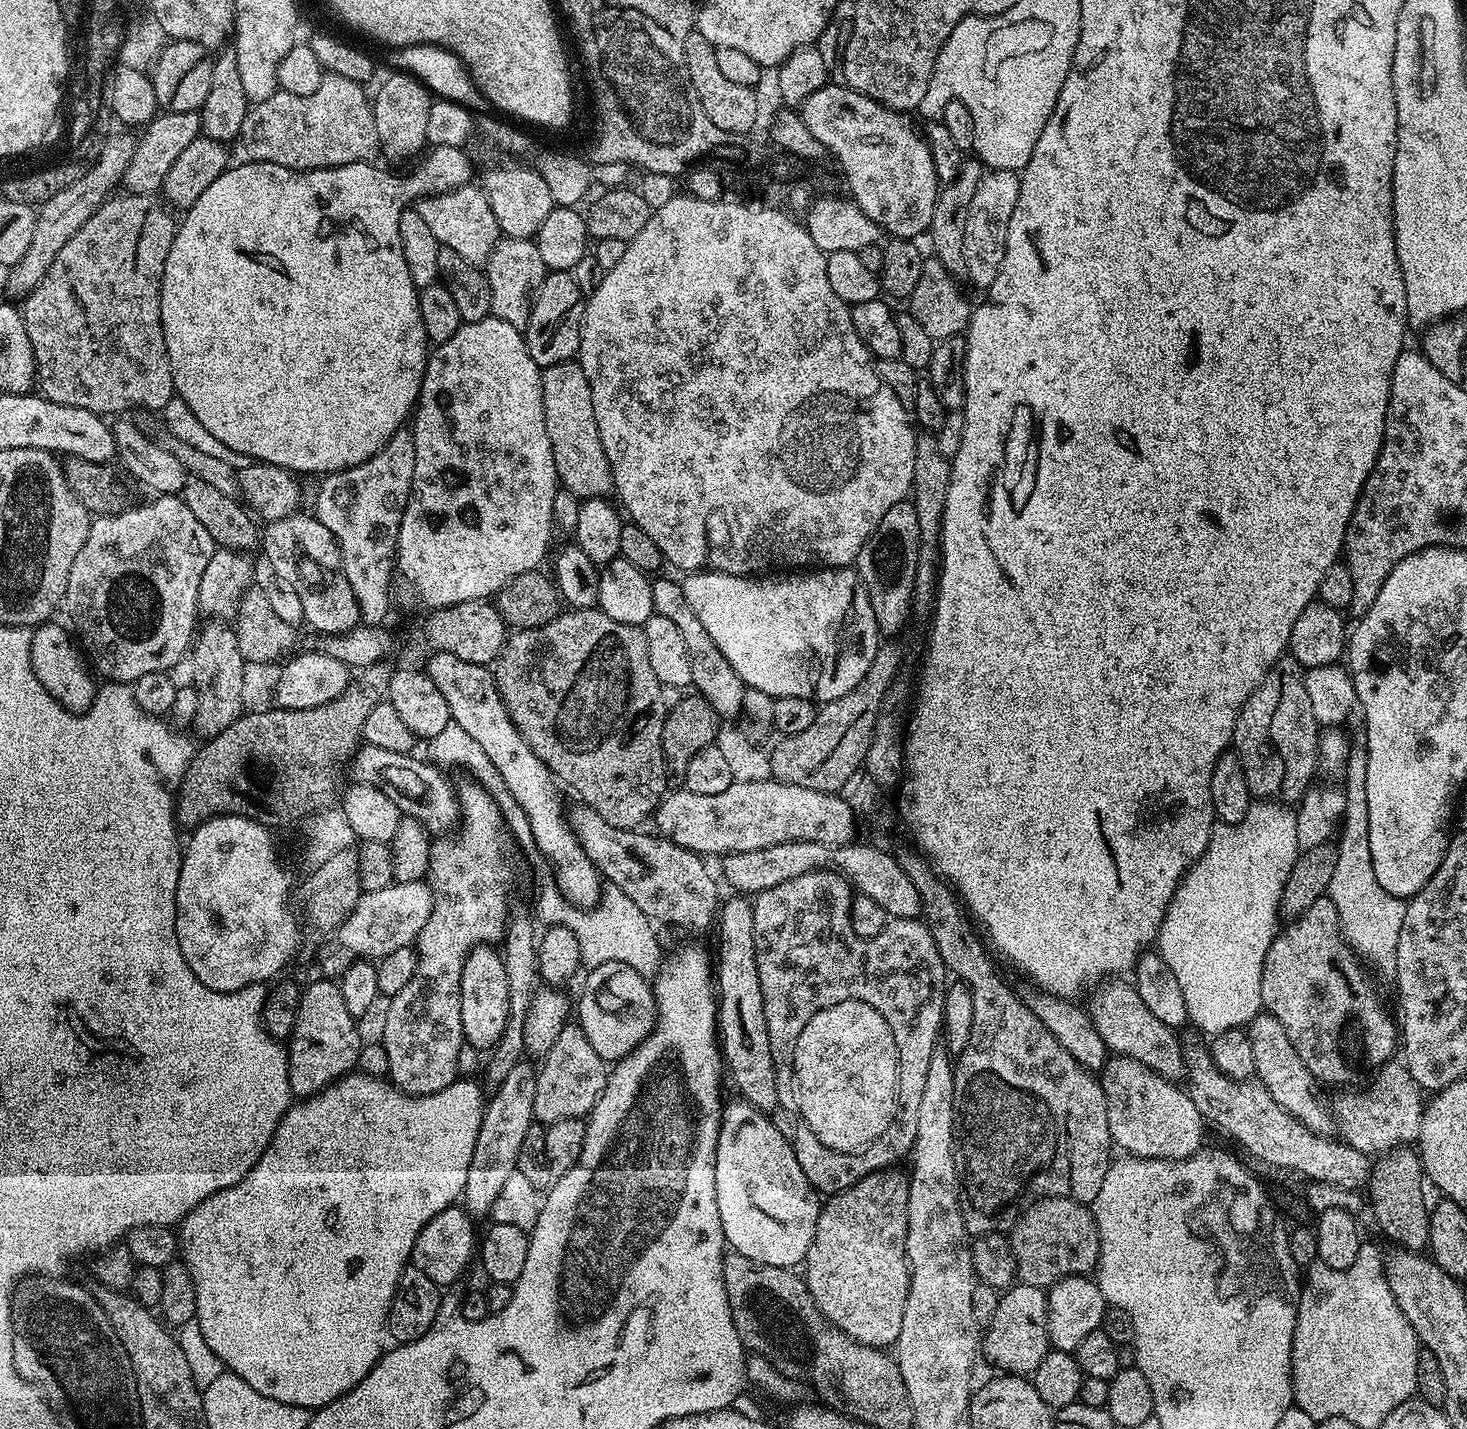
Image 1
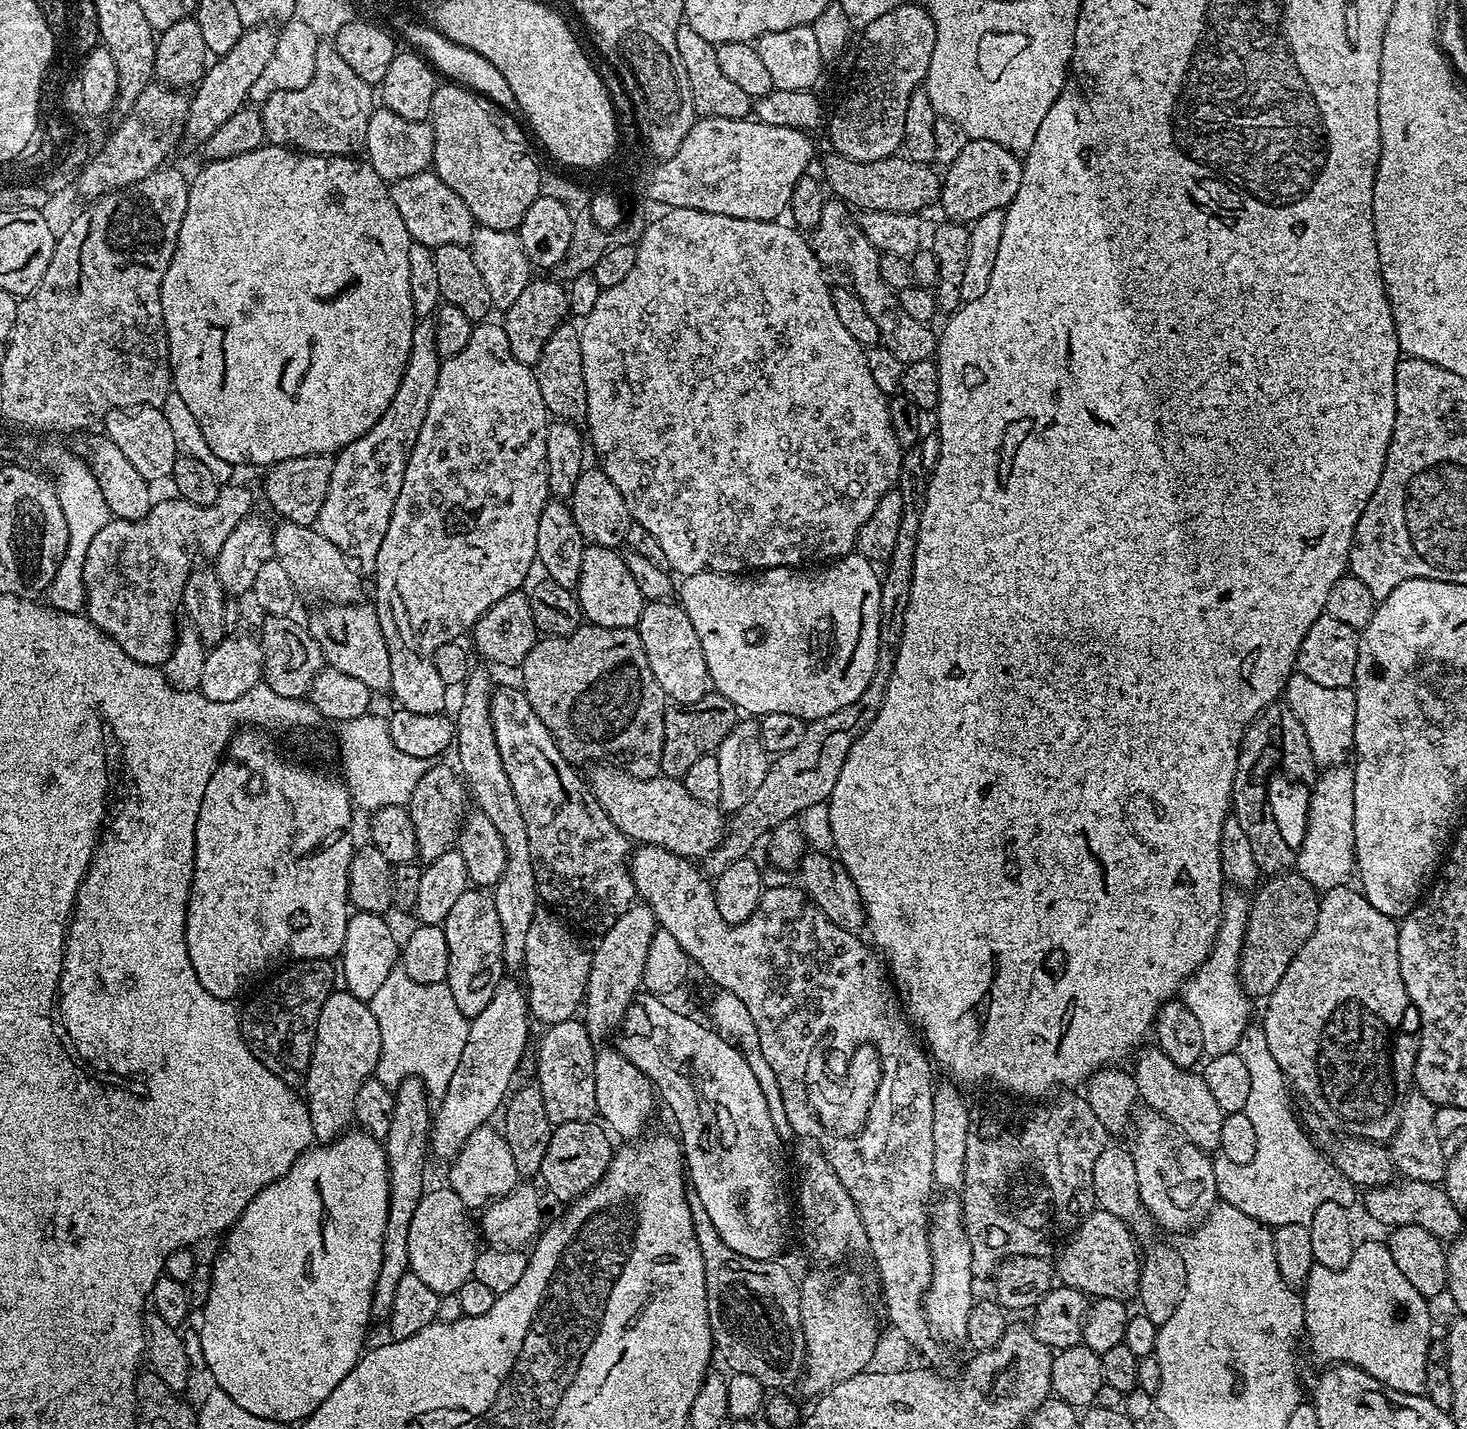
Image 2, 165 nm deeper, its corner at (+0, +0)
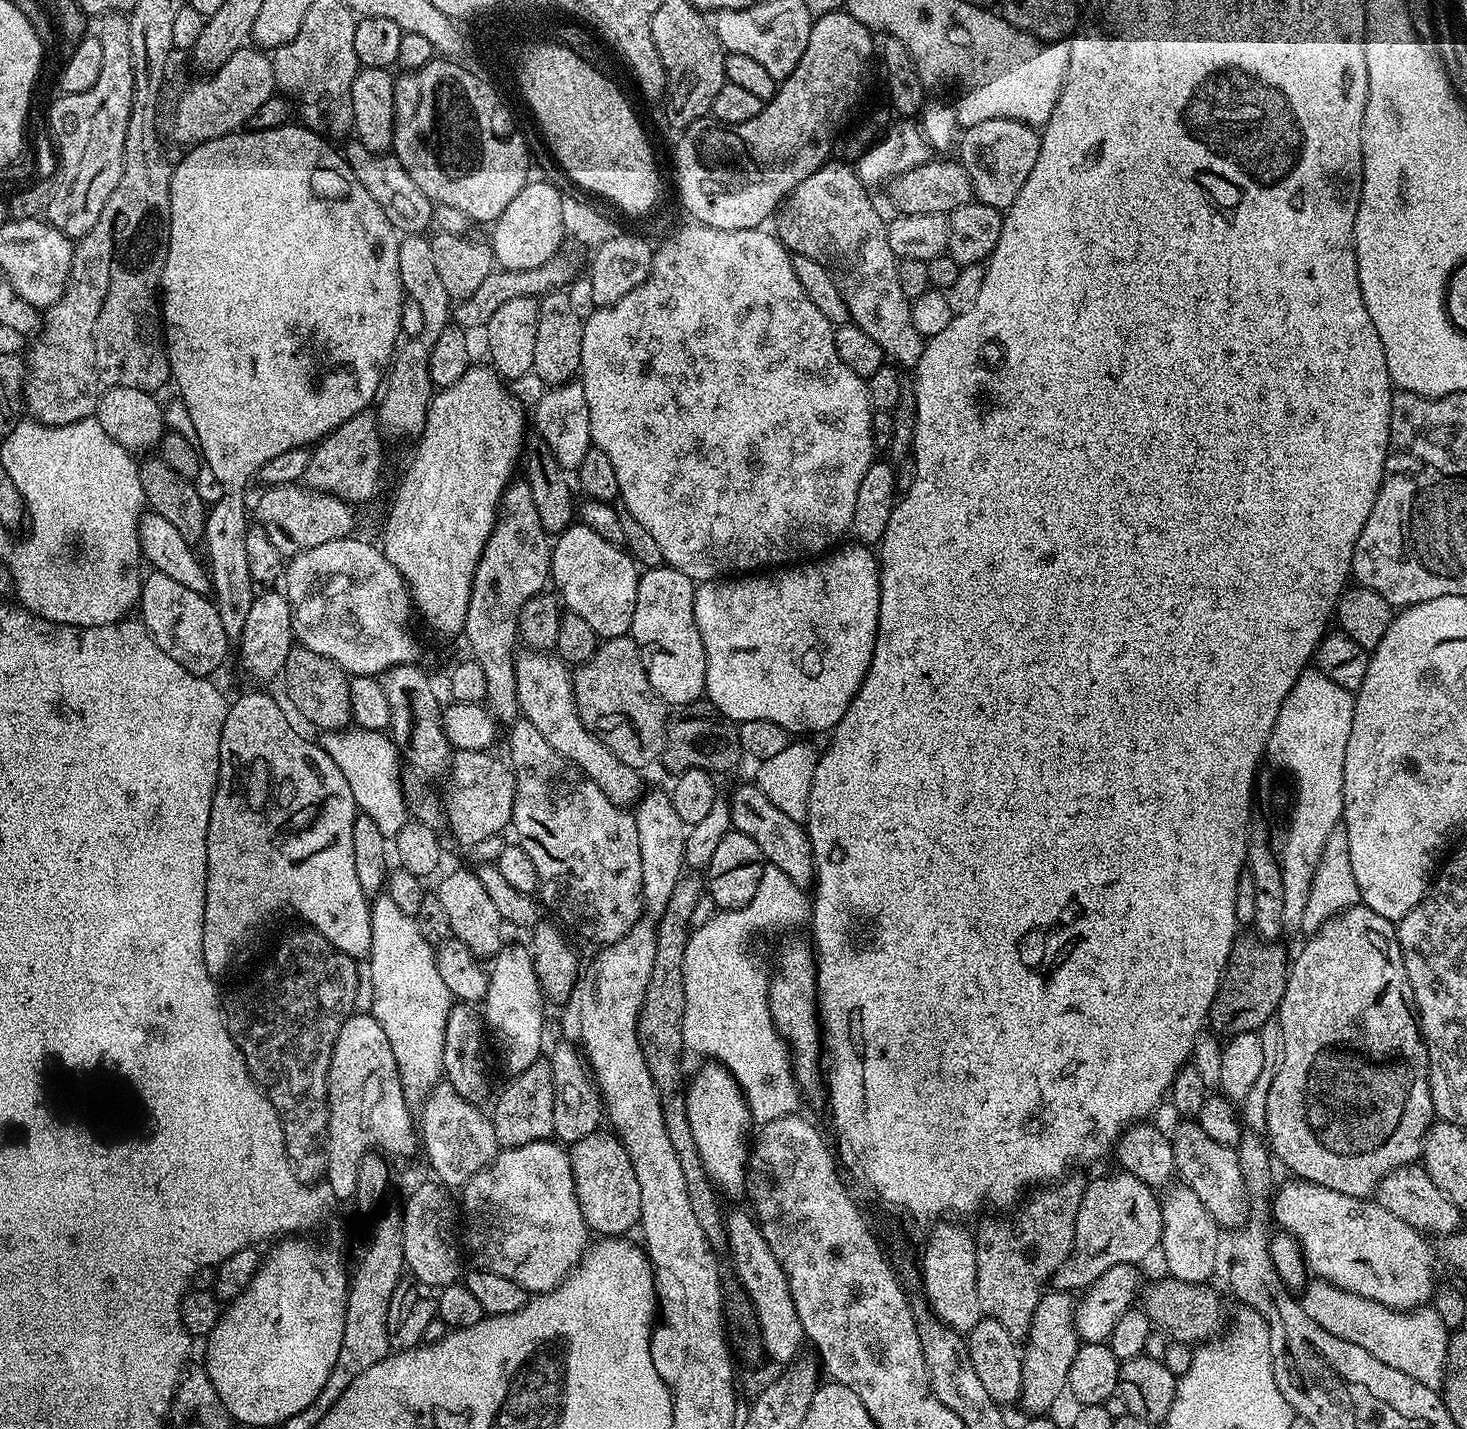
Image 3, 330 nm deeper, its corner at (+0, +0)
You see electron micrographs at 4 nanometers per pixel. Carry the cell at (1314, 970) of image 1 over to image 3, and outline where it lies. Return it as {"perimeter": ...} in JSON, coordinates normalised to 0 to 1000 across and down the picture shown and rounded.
{"perimeter":[[[925,634],[924,635],[918,635],[917,638],[914,638],[913,641],[909,642],[909,644],[905,644],[900,649],[898,652],[894,653],[892,659],[888,659],[887,665],[882,669],[878,678],[878,686],[877,687],[877,693],[875,693],[875,698],[873,702],[871,706],[871,712],[873,715],[874,719],[874,741],[869,745],[869,753],[868,754],[868,759],[866,760],[866,764],[863,768],[862,782],[861,789],[864,789],[863,791],[863,797],[865,801],[870,802],[870,800],[873,798],[873,786],[875,786],[875,795],[881,801],[886,801],[887,806],[880,806],[878,803],[870,803],[868,806],[869,811],[873,812],[879,817],[881,821],[881,824],[891,826],[892,829],[900,829],[904,830],[907,833],[912,833],[915,836],[918,837],[926,837],[928,838],[933,838],[936,836],[940,832],[941,826],[944,823],[947,823],[951,817],[959,817],[965,815],[966,812],[969,811],[971,805],[971,795],[973,793],[973,790],[976,789],[978,786],[978,779],[976,777],[976,766],[973,762],[973,734],[971,732],[971,726],[968,724],[968,714],[964,707],[964,700],[963,698],[963,691],[960,686],[960,682],[958,682],[958,676],[957,675],[957,671],[956,670],[956,665],[954,664],[954,660],[952,656],[952,647],[950,645],[942,642],[942,640],[937,640],[937,637],[930,635],[929,634]]]}

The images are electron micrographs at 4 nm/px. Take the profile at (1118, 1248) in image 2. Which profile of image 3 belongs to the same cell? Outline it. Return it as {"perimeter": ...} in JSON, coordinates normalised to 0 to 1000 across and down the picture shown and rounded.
{"perimeter":[[[793,895],[788,896],[786,899],[781,898],[776,905],[776,912],[783,923],[790,931],[791,929],[792,931],[797,932],[800,937],[805,938],[807,941],[815,941],[827,937],[832,931],[832,910],[829,908],[828,903],[823,901],[823,898],[812,899],[808,896]]]}

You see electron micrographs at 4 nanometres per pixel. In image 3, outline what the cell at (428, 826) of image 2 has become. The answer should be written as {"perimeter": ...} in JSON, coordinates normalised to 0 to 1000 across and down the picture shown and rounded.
{"perimeter":[[[311,525],[305,536],[305,557],[302,561],[305,582],[308,582],[317,592],[342,584],[349,576],[352,545],[348,537],[335,526]]]}

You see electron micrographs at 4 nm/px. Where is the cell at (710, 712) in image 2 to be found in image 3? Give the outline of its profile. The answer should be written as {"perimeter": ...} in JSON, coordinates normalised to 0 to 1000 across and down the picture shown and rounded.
{"perimeter":[[[478,488],[472,493],[465,493],[460,496],[455,505],[455,513],[453,514],[451,535],[463,542],[468,539],[479,537],[486,542],[494,540],[506,532],[503,509],[489,498],[482,489]]]}

